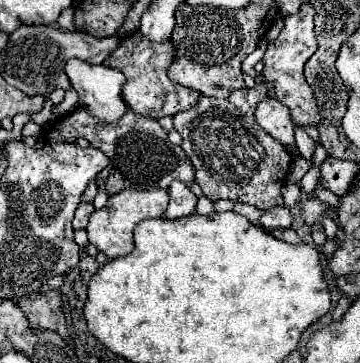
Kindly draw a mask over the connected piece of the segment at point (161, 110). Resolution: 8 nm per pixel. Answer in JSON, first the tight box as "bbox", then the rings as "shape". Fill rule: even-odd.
{"bbox":[103,31,199,119],"shape":[[[135,31],[121,39],[119,49],[115,49],[115,53],[111,53],[111,57],[107,57],[107,61],[103,65],[115,67],[125,75],[127,81],[123,85],[121,97],[133,113],[161,119],[165,115],[175,115],[185,109],[191,109],[193,105],[197,105],[197,99],[199,99],[199,93],[169,81],[167,65],[171,65],[171,61],[173,61],[171,41],[155,43],[155,41],[149,41],[141,31]]]}

